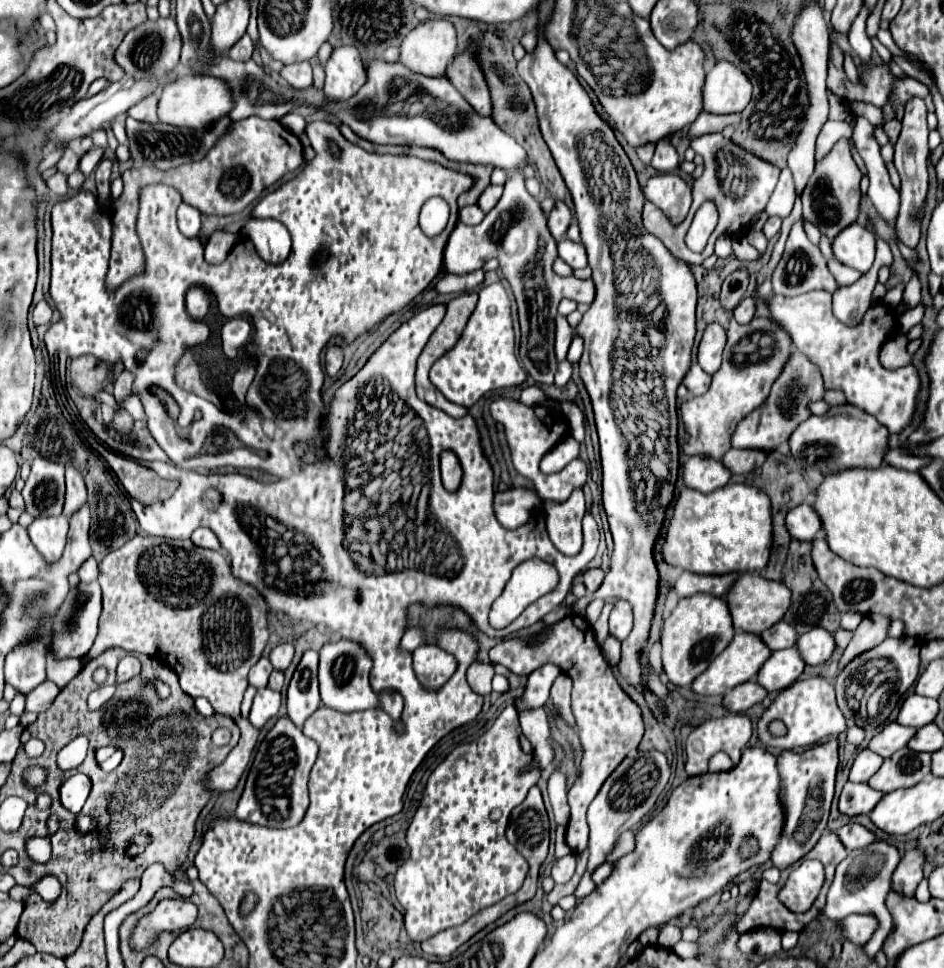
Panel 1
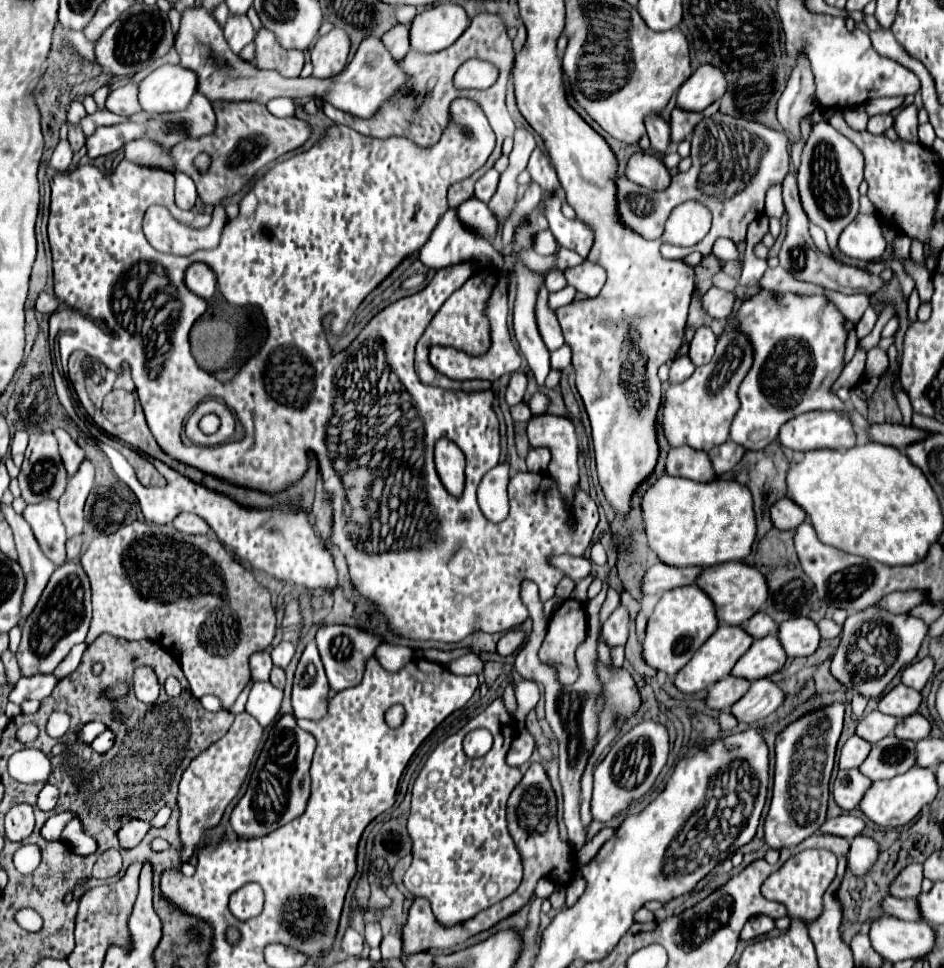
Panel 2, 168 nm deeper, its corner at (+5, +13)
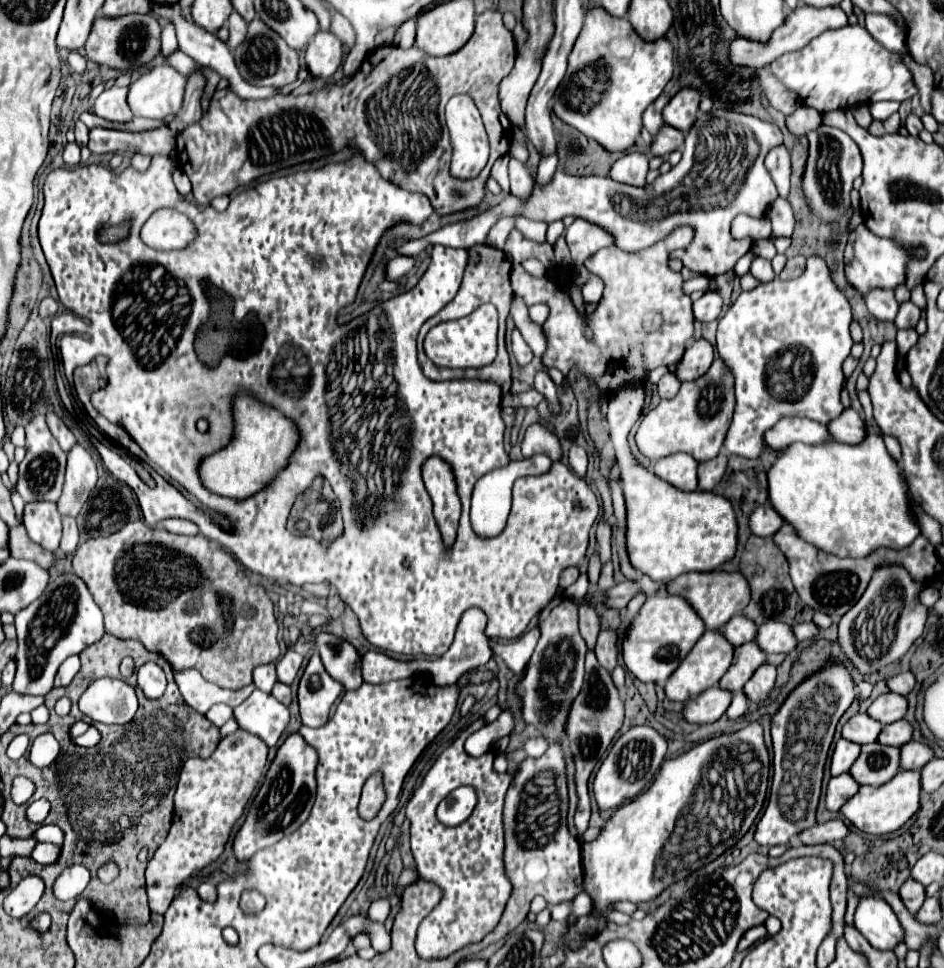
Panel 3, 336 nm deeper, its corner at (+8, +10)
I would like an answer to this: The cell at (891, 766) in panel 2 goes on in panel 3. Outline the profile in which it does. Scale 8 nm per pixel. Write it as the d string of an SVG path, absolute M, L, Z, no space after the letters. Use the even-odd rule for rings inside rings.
M876 741L862 747L862 753L856 759L854 767L850 769L850 775L860 785L878 787L882 783L888 783L898 771L900 771L900 749Z

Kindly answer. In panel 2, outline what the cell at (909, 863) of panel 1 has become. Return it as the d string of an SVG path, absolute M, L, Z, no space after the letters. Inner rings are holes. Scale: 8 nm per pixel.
M911 864L891 884L891 896L895 896L895 898L917 898L917 894L921 892L921 882L923 882L923 866Z

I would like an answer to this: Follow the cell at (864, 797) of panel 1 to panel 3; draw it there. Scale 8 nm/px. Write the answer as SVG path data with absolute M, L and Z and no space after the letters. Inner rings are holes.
M842 773L838 777L832 777L826 789L826 807L828 811L840 811L842 805L860 789L860 785L854 781L850 773Z

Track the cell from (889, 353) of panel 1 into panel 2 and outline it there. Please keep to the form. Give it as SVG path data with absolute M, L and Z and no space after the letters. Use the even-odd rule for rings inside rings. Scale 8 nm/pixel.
M875 346L875 348L871 348L867 352L867 366L865 366L865 370L869 374L879 376L883 370L887 370L887 366L889 366L889 360L887 360L887 352L885 350Z

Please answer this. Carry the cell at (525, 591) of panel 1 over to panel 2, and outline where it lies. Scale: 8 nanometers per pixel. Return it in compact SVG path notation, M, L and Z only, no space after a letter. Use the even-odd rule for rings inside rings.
M556 556L551 560L551 564L561 570L565 576L569 576L573 582L583 580L591 572L591 562L583 556L581 558L577 558L577 556Z

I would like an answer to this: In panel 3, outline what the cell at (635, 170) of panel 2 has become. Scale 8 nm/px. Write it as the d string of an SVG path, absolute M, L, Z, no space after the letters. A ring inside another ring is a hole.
M628 151L612 165L610 171L610 177L614 181L634 187L644 187L646 175L648 175L648 157L640 151Z

